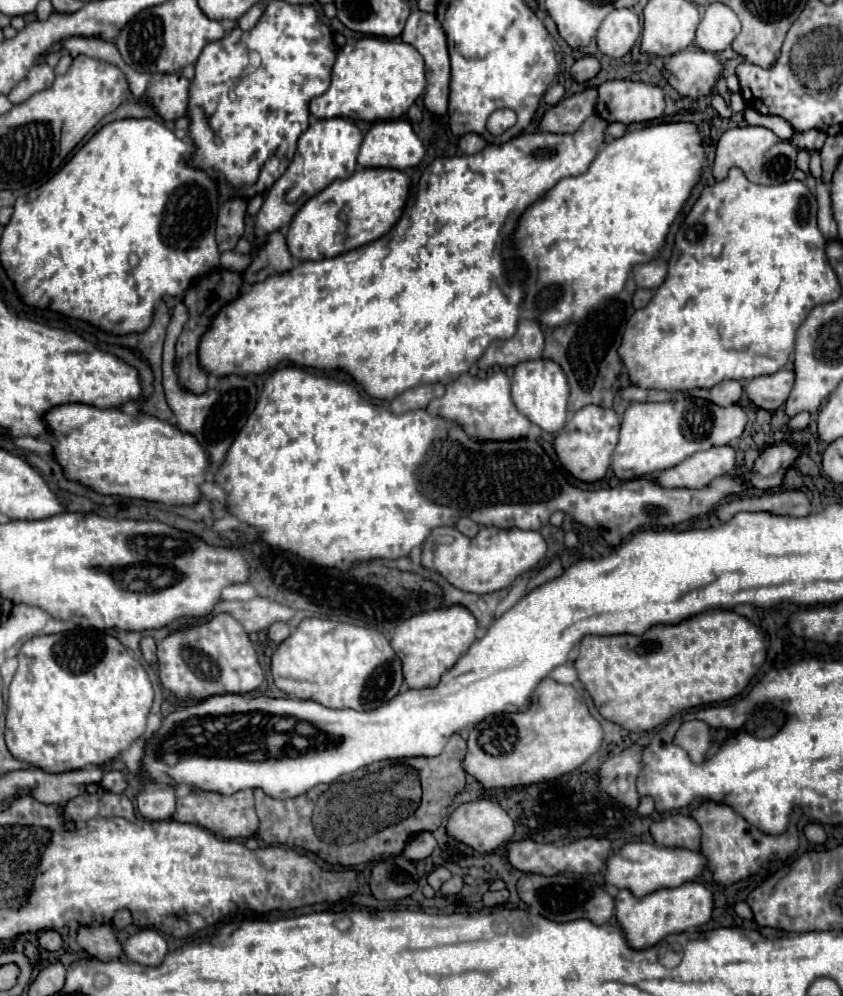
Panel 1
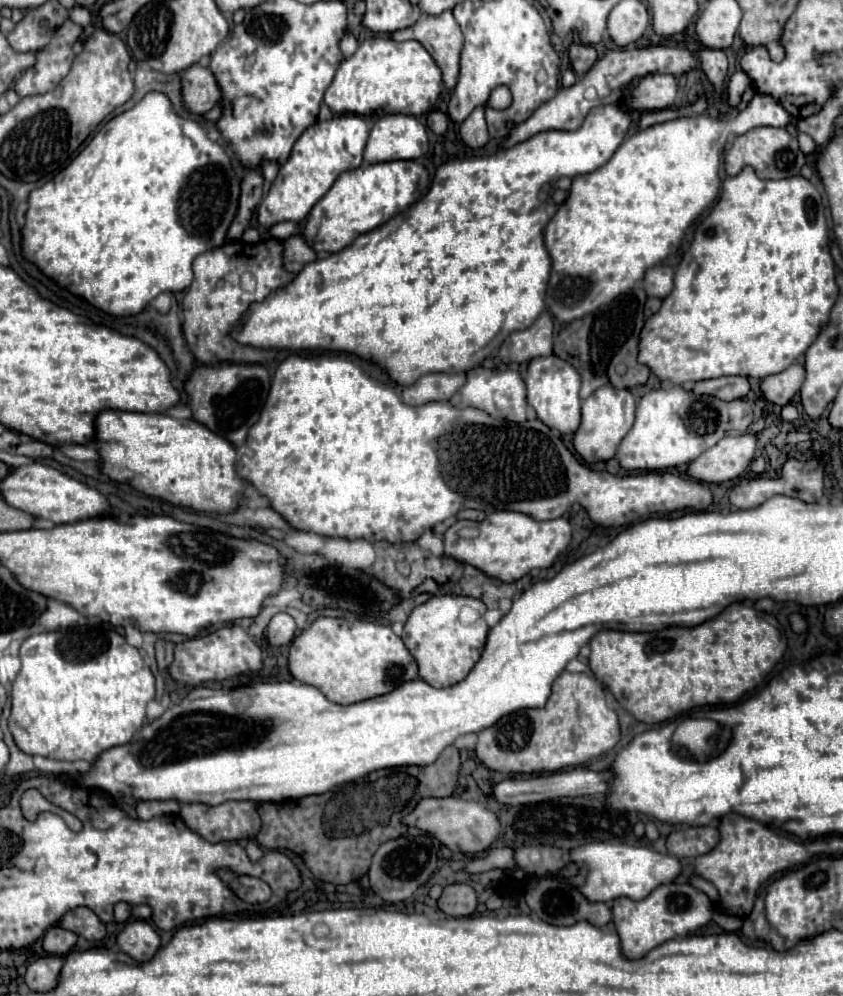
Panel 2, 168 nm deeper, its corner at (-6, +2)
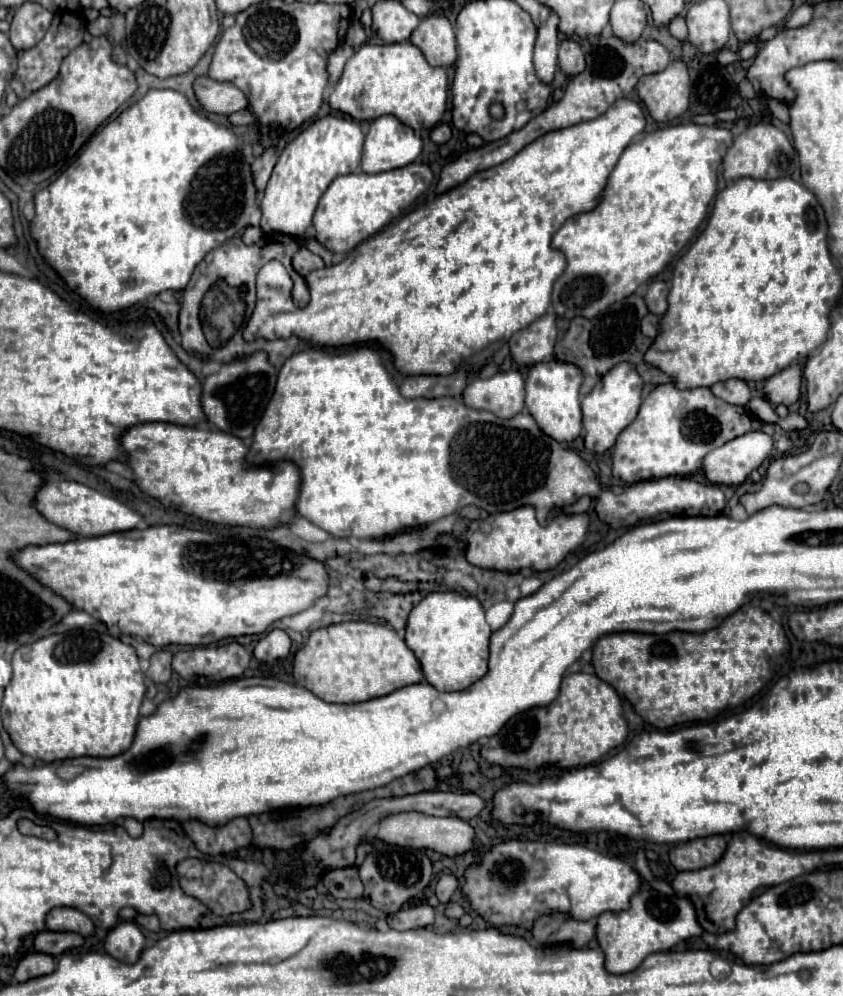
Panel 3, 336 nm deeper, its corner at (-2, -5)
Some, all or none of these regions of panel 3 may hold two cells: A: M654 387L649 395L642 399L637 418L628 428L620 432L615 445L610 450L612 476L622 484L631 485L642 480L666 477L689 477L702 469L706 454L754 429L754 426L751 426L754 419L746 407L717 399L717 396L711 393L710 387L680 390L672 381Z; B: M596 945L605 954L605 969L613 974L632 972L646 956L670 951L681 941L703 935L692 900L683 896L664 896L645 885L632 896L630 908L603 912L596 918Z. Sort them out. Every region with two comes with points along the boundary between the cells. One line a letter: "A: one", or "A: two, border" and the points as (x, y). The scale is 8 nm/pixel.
A: one
B: one

